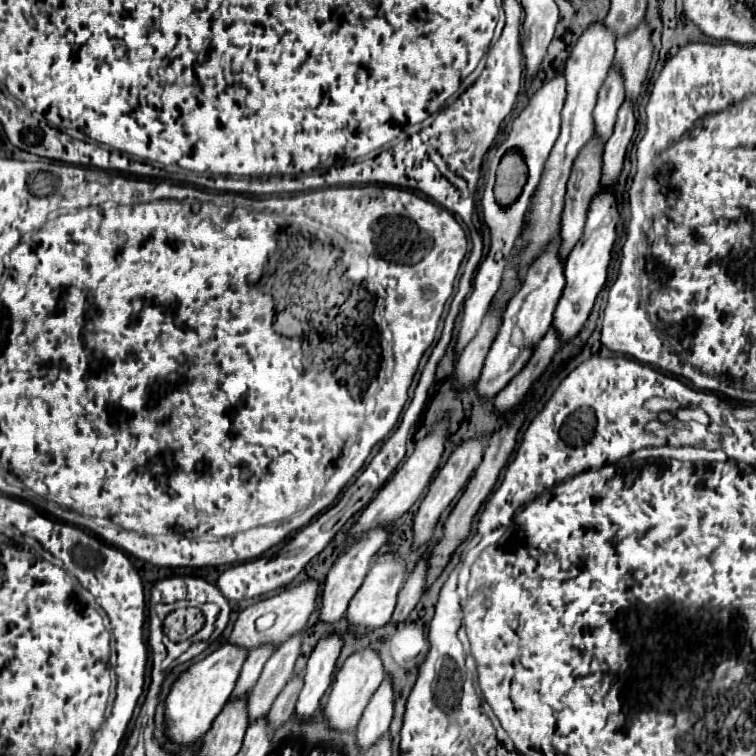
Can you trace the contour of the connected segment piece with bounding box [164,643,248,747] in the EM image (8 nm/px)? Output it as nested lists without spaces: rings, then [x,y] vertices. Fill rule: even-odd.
[[[228,643],[222,645],[218,651],[208,655],[202,661],[196,661],[190,665],[170,687],[170,693],[166,697],[166,737],[170,743],[190,747],[200,737],[208,733],[212,727],[212,721],[222,711],[222,707],[228,703],[230,691],[234,689],[234,679],[238,677],[238,671],[242,669],[242,663],[246,661],[248,651],[238,651],[236,647],[230,647]]]

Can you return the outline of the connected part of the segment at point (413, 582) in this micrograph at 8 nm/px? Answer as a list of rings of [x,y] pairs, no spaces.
[[[428,553],[422,555],[420,563],[414,567],[406,585],[402,587],[396,607],[394,607],[394,613],[388,623],[402,623],[408,617],[408,613],[414,609],[414,605],[420,601],[420,597],[424,593],[424,583],[426,583],[426,555]]]

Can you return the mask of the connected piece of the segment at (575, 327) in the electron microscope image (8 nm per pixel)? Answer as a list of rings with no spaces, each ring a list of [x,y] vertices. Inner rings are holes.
[[[598,195],[594,197],[594,203],[588,211],[588,221],[586,221],[586,231],[574,251],[568,255],[564,263],[564,277],[566,285],[562,291],[562,297],[556,305],[554,311],[554,329],[558,331],[558,339],[562,343],[572,341],[584,327],[586,319],[590,317],[590,311],[594,307],[594,301],[598,297],[598,291],[602,289],[606,281],[606,269],[610,263],[610,251],[616,239],[616,223],[618,223],[618,205],[614,195]]]

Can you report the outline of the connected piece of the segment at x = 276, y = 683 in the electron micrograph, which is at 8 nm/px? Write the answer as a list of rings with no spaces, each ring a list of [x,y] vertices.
[[[298,633],[294,639],[288,639],[278,651],[274,651],[272,657],[266,661],[258,683],[248,695],[248,723],[262,719],[270,711],[274,699],[292,677],[292,669],[300,651],[300,641],[302,635]]]

